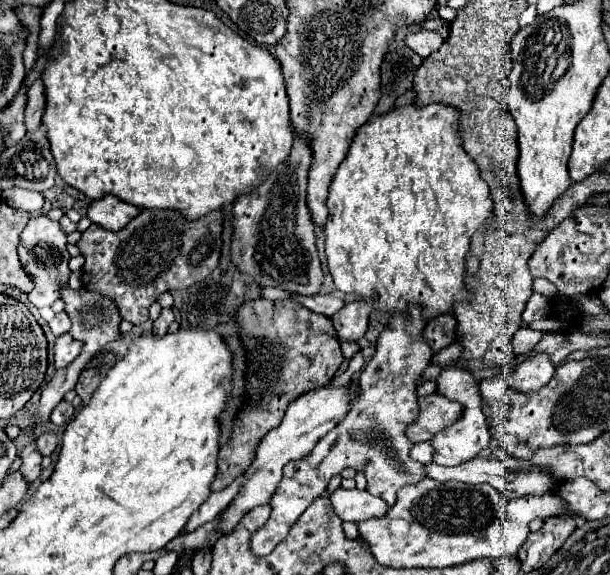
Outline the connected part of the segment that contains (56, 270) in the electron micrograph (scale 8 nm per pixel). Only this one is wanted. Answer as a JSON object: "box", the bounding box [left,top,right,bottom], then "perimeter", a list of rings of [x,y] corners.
{"box":[19,216,69,308],"perimeter":[[[37,216],[27,222],[27,226],[21,232],[19,242],[19,260],[25,268],[25,272],[35,280],[35,290],[29,294],[29,302],[37,308],[51,306],[55,300],[59,300],[59,288],[67,284],[69,280],[69,252],[67,252],[67,238],[61,230],[59,222],[49,220],[47,216]]]}

